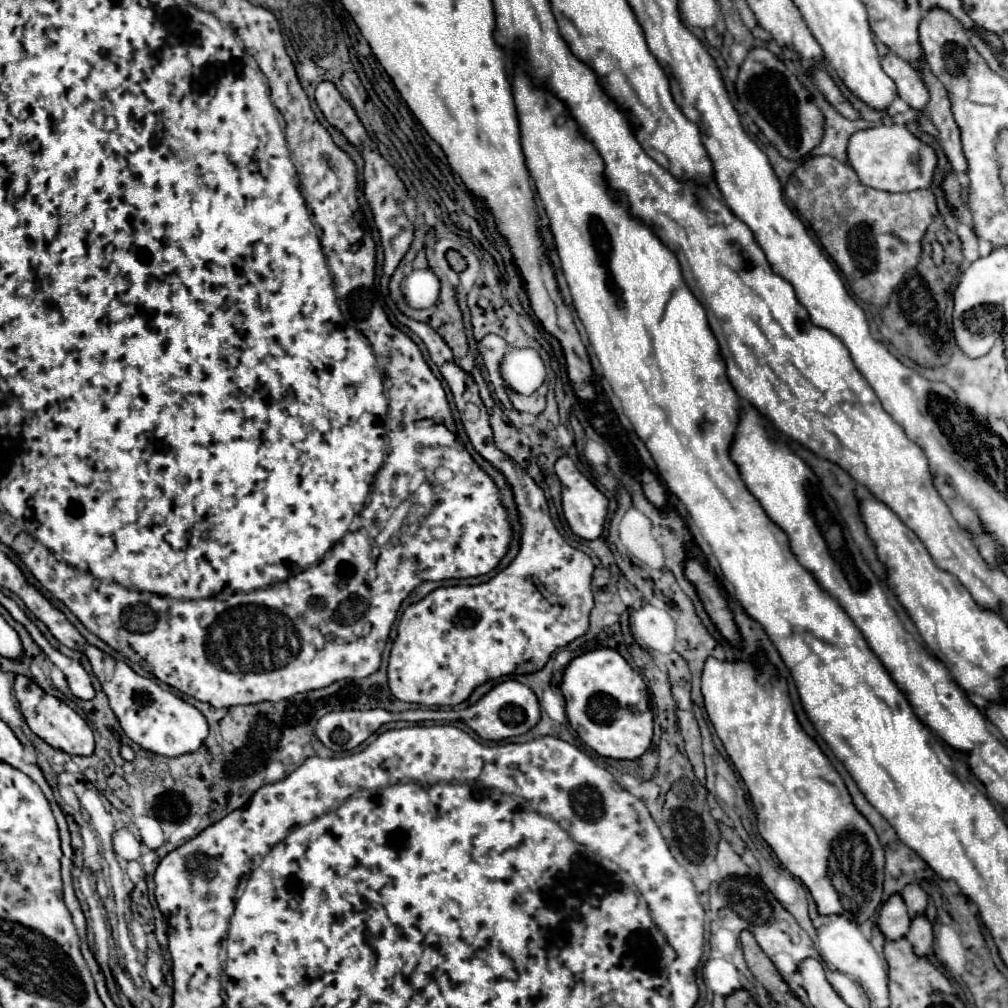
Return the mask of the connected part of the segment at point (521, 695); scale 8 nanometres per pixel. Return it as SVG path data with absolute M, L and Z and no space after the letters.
M508 679L508 681L494 685L480 701L466 707L464 711L458 711L458 709L450 709L450 711L446 711L446 709L440 709L440 711L416 709L416 711L404 711L402 721L412 721L412 723L420 723L420 721L464 721L482 739L502 741L506 737L522 735L528 729L532 729L540 721L540 707L538 707L536 695L526 685L522 685L514 679Z

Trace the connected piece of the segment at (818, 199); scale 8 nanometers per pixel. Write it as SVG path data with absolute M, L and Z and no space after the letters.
M810 157L808 161L804 161L786 183L786 197L796 207L796 211L810 223L828 255L844 273L854 295L876 305L886 305L890 293L906 275L906 269L912 269L918 263L920 241L936 215L936 199L930 189L888 193L864 187L858 181L854 169L834 157Z

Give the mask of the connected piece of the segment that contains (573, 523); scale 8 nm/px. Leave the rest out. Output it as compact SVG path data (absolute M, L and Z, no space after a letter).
M560 457L554 465L554 471L556 471L560 485L562 485L564 517L568 521L572 533L582 537L582 539L598 539L602 533L602 527L604 527L604 519L606 519L606 511L608 511L608 499L576 469L572 459Z

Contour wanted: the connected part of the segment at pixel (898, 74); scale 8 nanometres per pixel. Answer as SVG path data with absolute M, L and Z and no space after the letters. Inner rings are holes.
M888 53L882 57L882 69L896 83L900 99L904 99L912 109L922 111L928 105L930 93L916 75L916 71L906 61L902 61L894 53Z

